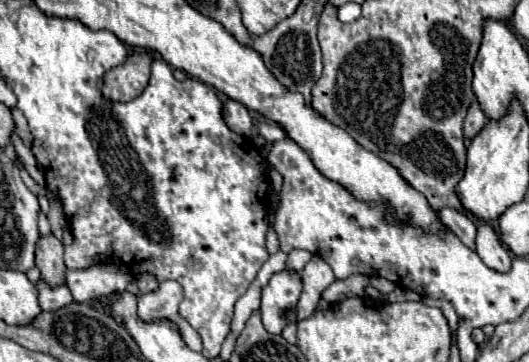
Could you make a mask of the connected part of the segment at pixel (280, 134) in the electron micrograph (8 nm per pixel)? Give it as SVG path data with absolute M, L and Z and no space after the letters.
M270 122L260 124L258 134L262 134L262 136L264 136L268 142L276 142L276 140L284 140L284 138L286 138L286 132L284 132L280 126L270 124Z

